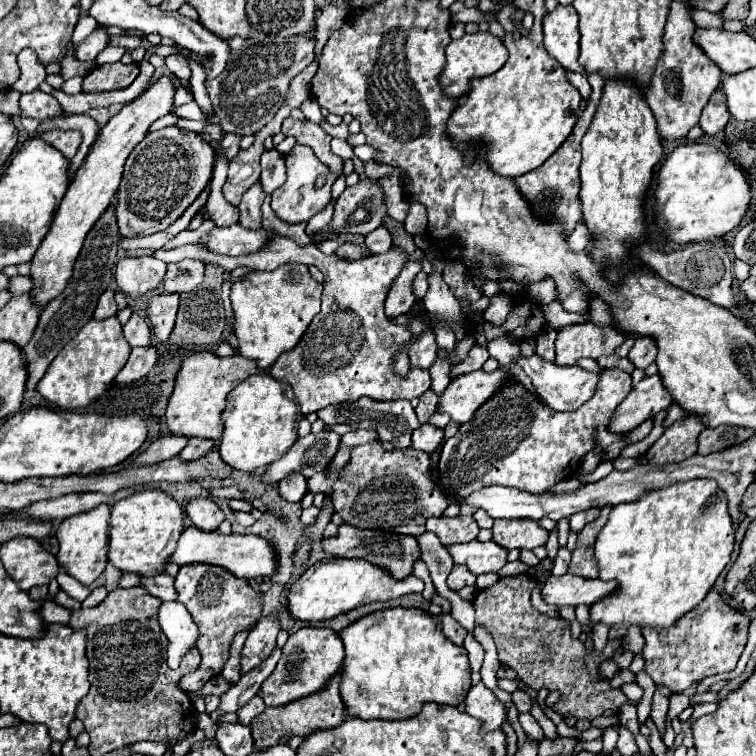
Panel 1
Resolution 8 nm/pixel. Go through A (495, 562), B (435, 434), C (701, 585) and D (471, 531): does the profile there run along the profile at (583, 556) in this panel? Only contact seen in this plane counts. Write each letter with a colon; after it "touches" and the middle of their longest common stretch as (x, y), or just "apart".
A: apart
B: apart
C: touches (595, 542)
D: apart

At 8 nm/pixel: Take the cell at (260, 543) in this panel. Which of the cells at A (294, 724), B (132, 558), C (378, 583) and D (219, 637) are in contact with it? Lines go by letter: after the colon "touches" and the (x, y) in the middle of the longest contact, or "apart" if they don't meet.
A: apart
B: touches (176, 545)
C: apart
D: touches (217, 565)

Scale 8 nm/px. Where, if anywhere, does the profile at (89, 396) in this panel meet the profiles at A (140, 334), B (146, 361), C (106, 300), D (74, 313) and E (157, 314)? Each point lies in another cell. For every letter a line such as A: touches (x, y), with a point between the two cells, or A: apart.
A: touches (125, 337)
B: touches (123, 366)
C: touches (105, 318)
D: touches (59, 351)
E: apart

